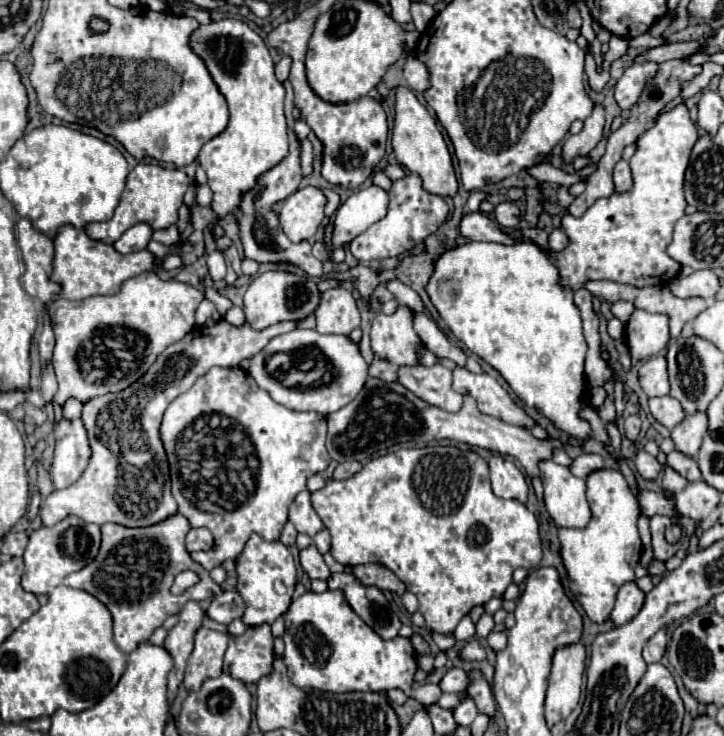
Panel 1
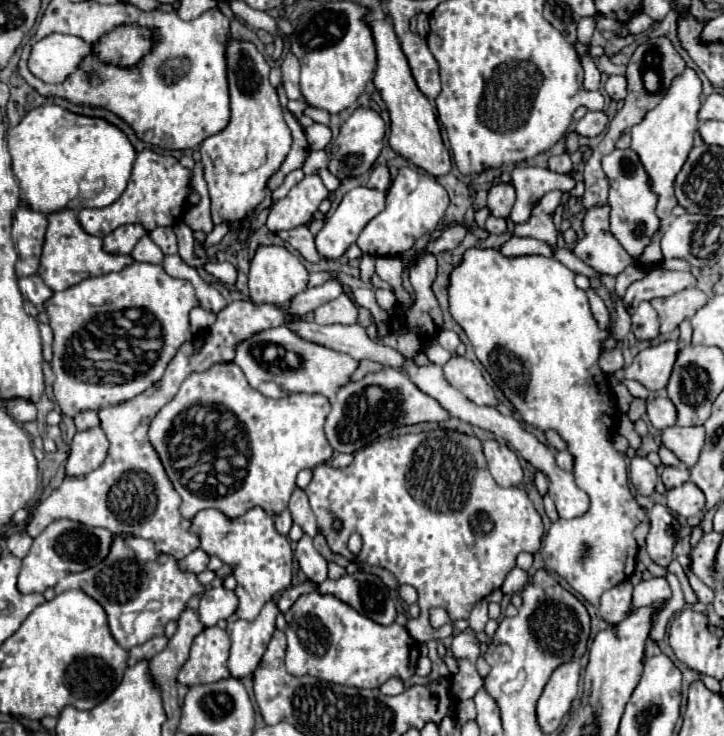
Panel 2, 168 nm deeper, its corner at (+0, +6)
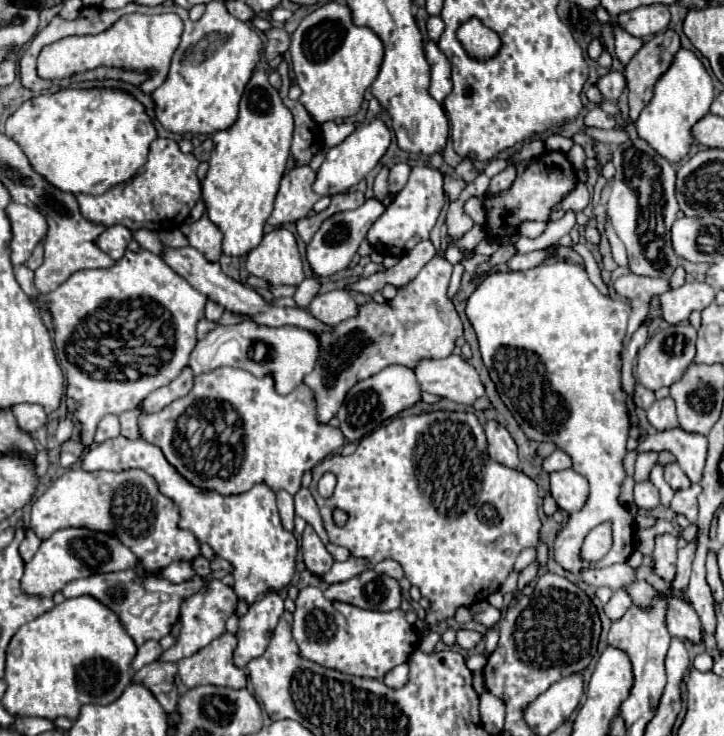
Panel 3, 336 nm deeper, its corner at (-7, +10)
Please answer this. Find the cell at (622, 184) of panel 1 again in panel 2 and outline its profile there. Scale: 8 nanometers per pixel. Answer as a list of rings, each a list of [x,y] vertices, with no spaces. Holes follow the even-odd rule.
[[[614,150],[612,154],[604,156],[602,168],[610,180],[610,232],[620,240],[620,244],[626,248],[630,256],[638,258],[644,246],[650,242],[652,234],[660,228],[660,218],[654,212],[656,194],[650,192],[648,174],[644,172],[644,166],[632,150]]]

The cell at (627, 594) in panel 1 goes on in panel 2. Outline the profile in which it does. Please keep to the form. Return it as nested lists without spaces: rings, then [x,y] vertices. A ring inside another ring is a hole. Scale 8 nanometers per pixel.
[[[624,580],[602,594],[602,604],[598,610],[608,624],[618,624],[632,612],[632,588],[632,582]]]

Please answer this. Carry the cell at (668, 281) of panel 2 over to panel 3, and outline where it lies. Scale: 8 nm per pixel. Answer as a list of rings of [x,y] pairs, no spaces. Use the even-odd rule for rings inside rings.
[[[625,274],[619,276],[613,282],[613,288],[619,296],[625,296],[631,306],[631,318],[629,318],[629,328],[627,328],[627,340],[631,334],[645,322],[649,314],[649,300],[653,294],[663,294],[669,290],[669,282],[663,278],[647,278],[647,276],[637,276],[637,274]]]

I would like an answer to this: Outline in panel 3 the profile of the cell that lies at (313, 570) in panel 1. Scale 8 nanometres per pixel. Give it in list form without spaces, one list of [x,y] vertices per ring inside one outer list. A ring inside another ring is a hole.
[[[309,524],[303,532],[301,550],[303,550],[303,560],[307,564],[307,570],[311,570],[313,574],[323,576],[331,568],[333,558],[331,558],[331,554],[327,552],[327,548],[323,546],[323,542],[319,540],[319,536],[315,534],[315,530]]]

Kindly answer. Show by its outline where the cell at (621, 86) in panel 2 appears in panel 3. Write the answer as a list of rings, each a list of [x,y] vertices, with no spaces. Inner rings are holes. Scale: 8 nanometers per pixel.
[[[609,70],[605,76],[601,76],[601,78],[595,82],[595,86],[599,88],[599,92],[603,94],[605,100],[615,102],[615,100],[621,96],[623,88],[625,88],[625,76],[623,76],[621,72]]]

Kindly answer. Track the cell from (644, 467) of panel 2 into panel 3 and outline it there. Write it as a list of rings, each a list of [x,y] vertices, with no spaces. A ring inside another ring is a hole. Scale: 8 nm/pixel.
[[[651,482],[635,484],[635,506],[641,510],[653,510],[659,506],[659,492]]]

